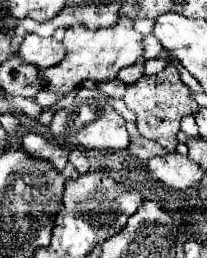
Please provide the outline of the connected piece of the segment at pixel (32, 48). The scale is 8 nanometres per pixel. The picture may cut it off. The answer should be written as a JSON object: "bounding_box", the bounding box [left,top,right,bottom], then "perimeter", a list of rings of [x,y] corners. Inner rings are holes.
{"bounding_box":[18,34,66,70],"perimeter":[[[28,34],[20,44],[18,56],[22,56],[26,62],[34,62],[40,70],[44,70],[62,62],[62,58],[66,56],[66,48],[54,38],[40,38],[36,34]]]}

